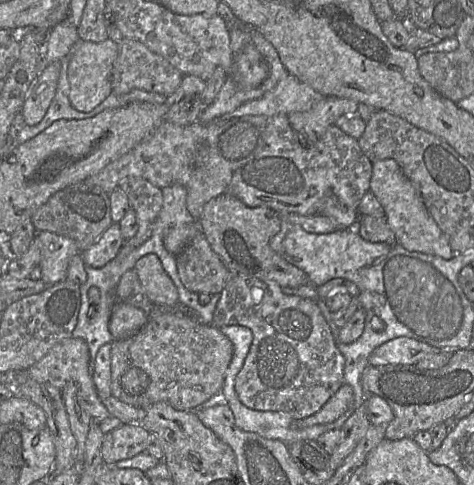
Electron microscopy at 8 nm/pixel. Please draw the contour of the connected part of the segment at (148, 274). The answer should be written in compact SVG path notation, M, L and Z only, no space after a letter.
M149 253L140 258L134 268L148 298L156 305L175 306L179 302L178 290L163 268L159 257Z

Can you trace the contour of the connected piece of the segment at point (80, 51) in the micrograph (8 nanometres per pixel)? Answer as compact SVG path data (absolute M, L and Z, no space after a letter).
M80 39L73 45L68 54L68 80L69 100L76 110L91 112L112 93L111 72L118 51L119 43L111 39L99 43Z

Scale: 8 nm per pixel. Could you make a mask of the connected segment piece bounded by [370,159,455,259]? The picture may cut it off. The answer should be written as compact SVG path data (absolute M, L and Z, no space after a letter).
M394 159L378 160L372 163L370 192L383 206L387 223L395 233L397 242L405 249L444 259L451 259L455 255L447 237L429 214L418 185L403 174Z

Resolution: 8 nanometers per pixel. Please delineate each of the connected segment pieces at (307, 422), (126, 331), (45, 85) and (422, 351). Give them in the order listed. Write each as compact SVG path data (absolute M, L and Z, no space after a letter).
M344 383L318 412L304 419L294 420L294 427L303 429L334 422L349 410L352 400L352 387Z
M117 301L111 313L109 331L114 340L123 340L141 330L148 320L149 316L144 310Z
M60 60L44 65L22 106L23 124L34 126L43 119L55 96L60 70Z
M401 336L374 349L368 358L368 364L372 366L417 364L427 355L440 352L446 351L414 338Z

